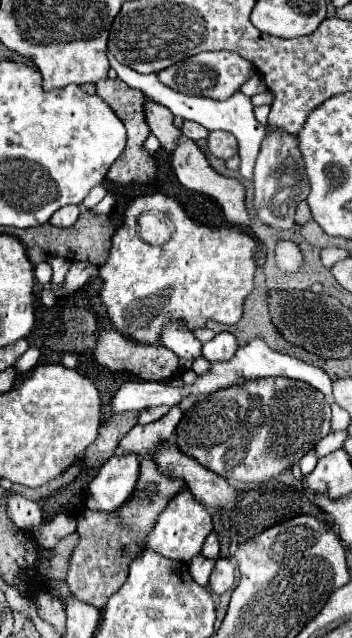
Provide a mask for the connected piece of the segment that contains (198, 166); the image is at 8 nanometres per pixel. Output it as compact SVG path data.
M171 152L171 168L173 168L177 180L185 188L189 188L193 192L203 192L203 194L215 198L221 204L227 222L241 224L241 226L249 226L249 212L245 208L245 188L235 178L225 178L225 176L217 174L209 166L207 158L201 152Z

